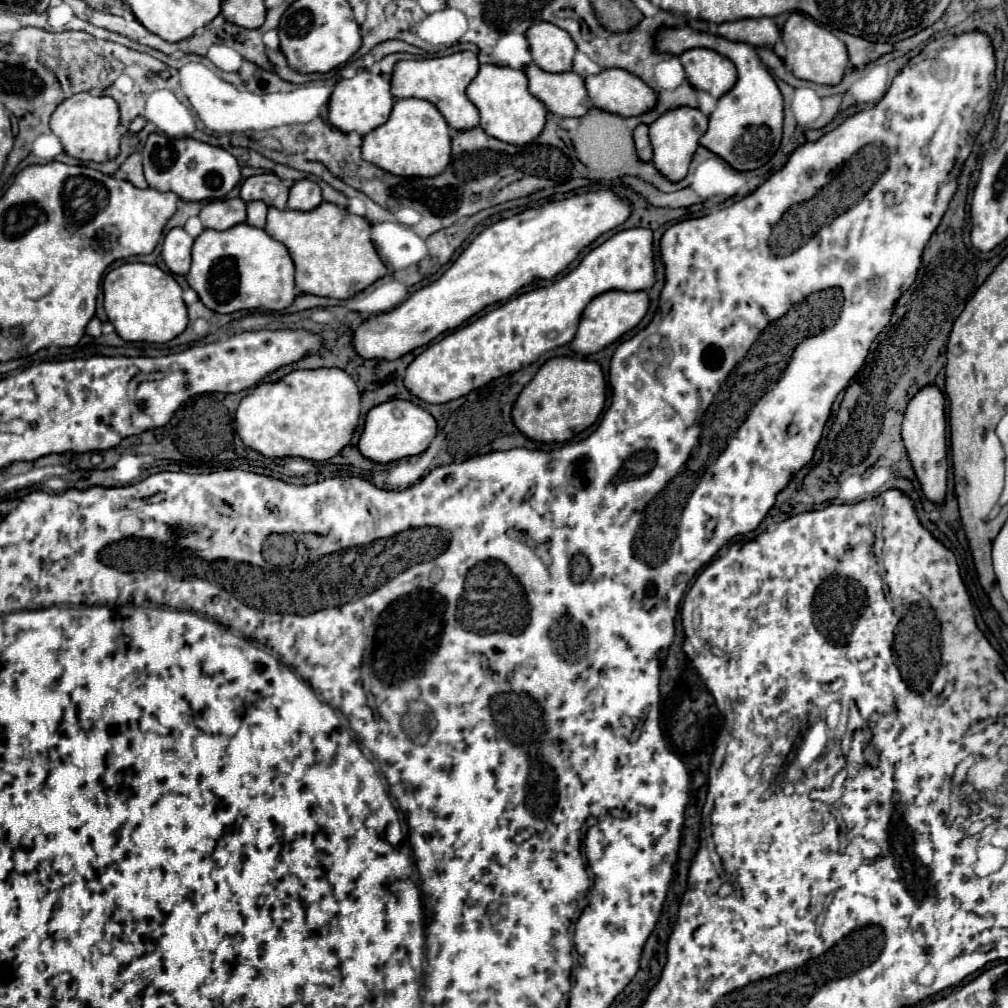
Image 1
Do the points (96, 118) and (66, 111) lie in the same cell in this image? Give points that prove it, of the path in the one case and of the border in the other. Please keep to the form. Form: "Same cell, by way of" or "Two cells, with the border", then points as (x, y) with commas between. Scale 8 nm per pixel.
Same cell, by way of (82, 112)

